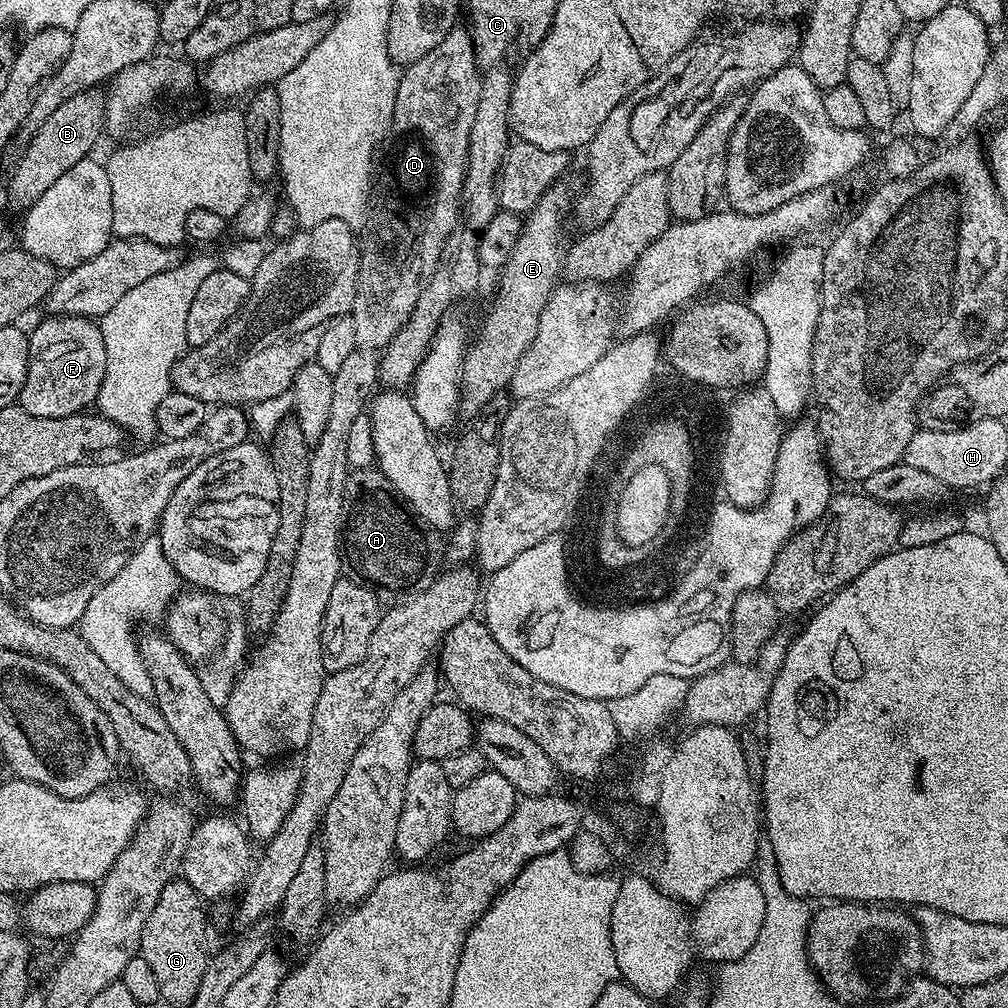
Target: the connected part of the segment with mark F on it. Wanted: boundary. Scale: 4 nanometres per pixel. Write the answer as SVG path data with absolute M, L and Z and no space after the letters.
M45 315L45 320L28 337L26 382L18 397L19 407L38 418L66 418L83 413L95 405L102 378L106 378L106 342L95 319L87 316Z

